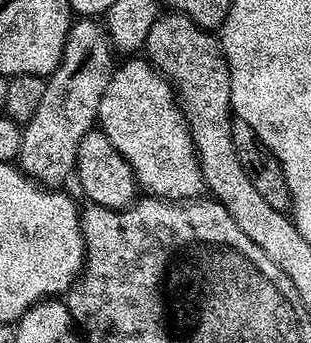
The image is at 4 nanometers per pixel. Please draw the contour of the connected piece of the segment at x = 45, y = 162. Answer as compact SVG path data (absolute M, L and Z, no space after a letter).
M79 18L72 23L61 62L46 77L45 94L41 94L37 114L22 125L17 167L44 188L58 189L74 173L81 138L96 127L101 98L117 67L114 55L111 37L98 19Z

